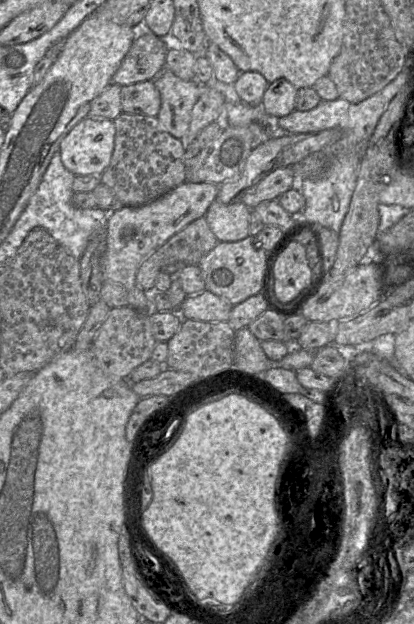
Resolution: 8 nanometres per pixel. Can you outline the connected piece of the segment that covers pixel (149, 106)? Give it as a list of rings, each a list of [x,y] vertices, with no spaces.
[[[146,80],[121,90],[122,112],[157,116],[161,107],[161,96],[153,80]]]

